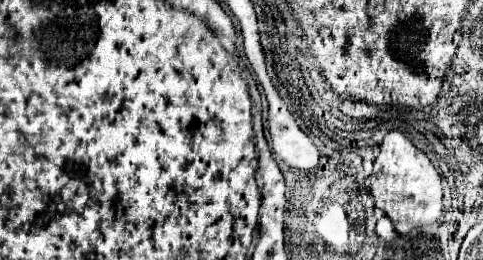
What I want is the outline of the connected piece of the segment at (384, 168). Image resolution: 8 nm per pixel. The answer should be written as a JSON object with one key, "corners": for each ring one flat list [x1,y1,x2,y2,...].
{"corners":[[398,130,388,132,380,144,380,154,374,160,372,176,366,180,366,190,392,222,398,234,406,236,414,228,428,226,442,216,442,180,428,156,418,150]]}

